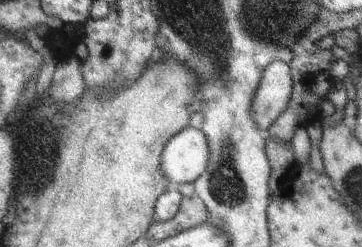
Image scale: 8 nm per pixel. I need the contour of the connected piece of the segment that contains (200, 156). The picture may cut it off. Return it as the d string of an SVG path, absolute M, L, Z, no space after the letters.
M188 127L172 138L162 154L162 172L176 188L184 182L194 182L207 169L211 146L202 129Z

